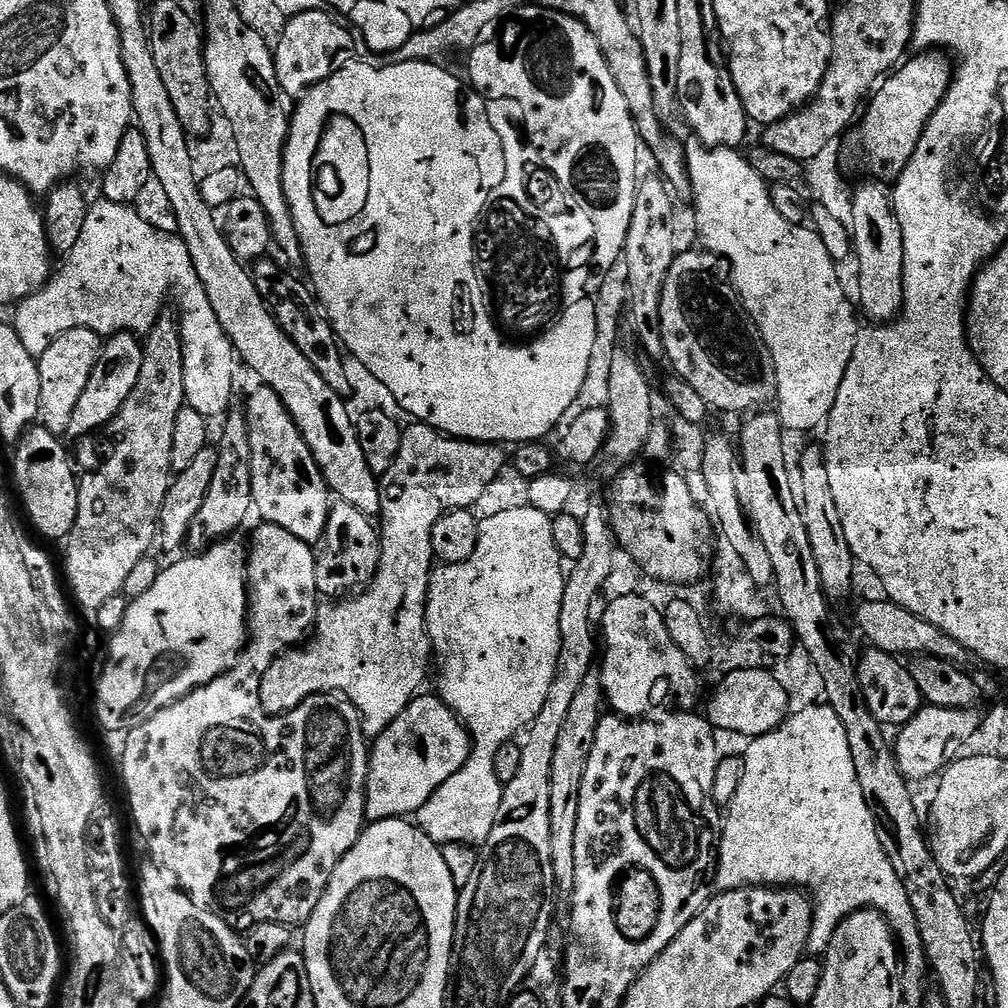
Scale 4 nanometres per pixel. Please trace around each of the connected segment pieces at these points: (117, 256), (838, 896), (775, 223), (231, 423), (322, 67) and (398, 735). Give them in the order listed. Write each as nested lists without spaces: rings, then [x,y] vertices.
[[[103,198],[97,200],[97,204],[95,201],[94,206],[88,209],[82,234],[78,238],[78,243],[74,245],[74,250],[67,253],[65,260],[68,261],[65,262],[64,269],[61,272],[59,269],[54,278],[49,279],[39,292],[15,305],[14,325],[18,338],[22,340],[26,350],[38,358],[46,354],[46,350],[50,350],[50,346],[59,336],[75,328],[94,330],[101,338],[111,337],[117,332],[137,330],[146,334],[165,311],[164,299],[173,292],[176,295],[176,304],[180,307],[178,319],[180,336],[184,339],[184,398],[187,404],[179,412],[174,430],[172,467],[179,472],[188,468],[201,450],[207,447],[208,430],[203,416],[223,417],[229,411],[227,408],[232,404],[232,391],[236,388],[236,364],[238,365],[236,350],[232,347],[226,330],[222,330],[222,322],[218,322],[218,314],[214,314],[210,298],[206,298],[206,290],[194,270],[190,250],[179,235],[155,228],[146,217],[132,212],[136,210],[131,207]]]
[[[819,703],[800,713],[791,713],[773,732],[753,739],[747,746],[749,748],[742,752],[744,773],[742,782],[738,782],[738,794],[734,794],[731,804],[727,805],[722,820],[715,887],[726,892],[736,888],[793,887],[807,890],[814,905],[807,947],[812,954],[827,953],[838,926],[847,916],[865,908],[875,908],[891,922],[892,934],[896,938],[900,951],[903,999],[916,1006],[923,1005],[926,997],[924,987],[928,980],[930,984],[928,955],[924,953],[922,934],[915,920],[914,906],[910,906],[904,880],[898,878],[898,870],[894,870],[882,846],[876,816],[862,794],[850,752],[850,738],[842,718],[838,718],[827,703]]]
[[[697,146],[698,148],[694,149],[692,152],[689,151],[686,156],[686,176],[690,181],[692,179],[692,192],[696,195],[696,232],[700,235],[700,240],[705,249],[714,253],[714,255],[719,256],[721,260],[727,260],[731,270],[732,270],[732,283],[736,285],[736,293],[740,295],[740,304],[742,305],[743,311],[746,313],[749,320],[755,324],[756,328],[760,332],[760,337],[764,339],[766,342],[766,346],[770,350],[770,354],[774,358],[774,370],[776,371],[776,397],[778,399],[778,405],[780,404],[780,408],[778,407],[778,415],[780,417],[780,425],[784,427],[785,433],[792,434],[792,432],[812,432],[816,427],[823,425],[825,421],[827,421],[828,417],[832,414],[832,407],[834,406],[834,402],[838,398],[838,390],[842,386],[842,382],[846,378],[846,370],[850,366],[850,358],[854,354],[854,350],[856,349],[856,337],[860,335],[862,329],[856,325],[856,317],[858,315],[857,309],[854,307],[852,309],[852,304],[848,301],[848,296],[844,293],[844,288],[840,285],[840,276],[836,273],[838,270],[838,264],[832,260],[830,254],[827,253],[826,246],[823,245],[823,240],[819,236],[819,234],[813,230],[811,227],[807,228],[799,228],[799,223],[793,222],[791,220],[787,220],[783,214],[780,213],[780,209],[774,199],[773,193],[770,191],[769,185],[765,183],[759,174],[757,174],[748,161],[747,155],[740,154],[739,151],[735,148],[724,148],[724,147],[705,147],[705,146]]]
[[[243,415],[227,417],[228,425],[224,428],[224,437],[218,442],[220,457],[214,478],[210,484],[205,502],[189,527],[187,547],[203,550],[212,547],[218,540],[231,537],[244,524],[248,515],[253,515],[252,503],[252,450],[248,422]]]
[[[324,10],[314,12],[299,12],[287,21],[288,25],[280,32],[280,41],[274,44],[274,55],[276,58],[276,73],[278,82],[282,90],[290,98],[299,98],[305,92],[309,92],[315,84],[320,84],[324,80],[330,79],[338,70],[342,70],[346,65],[352,63],[354,58],[354,38],[352,37],[351,27],[339,24],[335,20],[335,15],[329,14]]]
[[[417,695],[388,729],[381,736],[375,737],[371,745],[368,762],[368,798],[364,807],[369,821],[408,818],[419,812],[420,807],[438,790],[438,786],[446,782],[446,778],[462,770],[462,766],[472,753],[472,738],[468,735],[464,721],[440,699],[439,695],[424,695]]]

